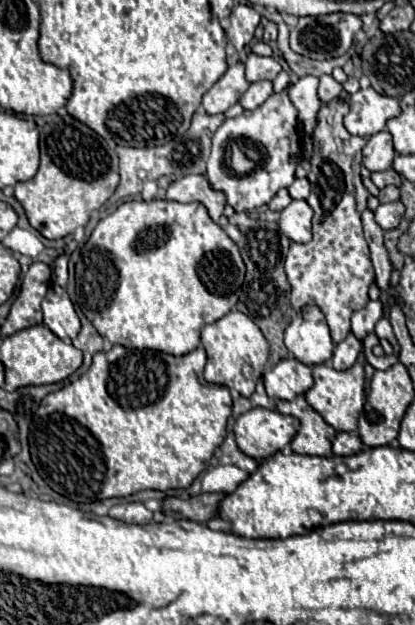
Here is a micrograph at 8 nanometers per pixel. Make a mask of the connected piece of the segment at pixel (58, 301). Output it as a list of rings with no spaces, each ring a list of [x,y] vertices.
[[[53,283],[41,303],[41,309],[43,309],[45,325],[59,339],[71,343],[77,337],[77,333],[81,329],[81,321],[79,321],[75,309],[73,309],[73,303],[63,287]]]

